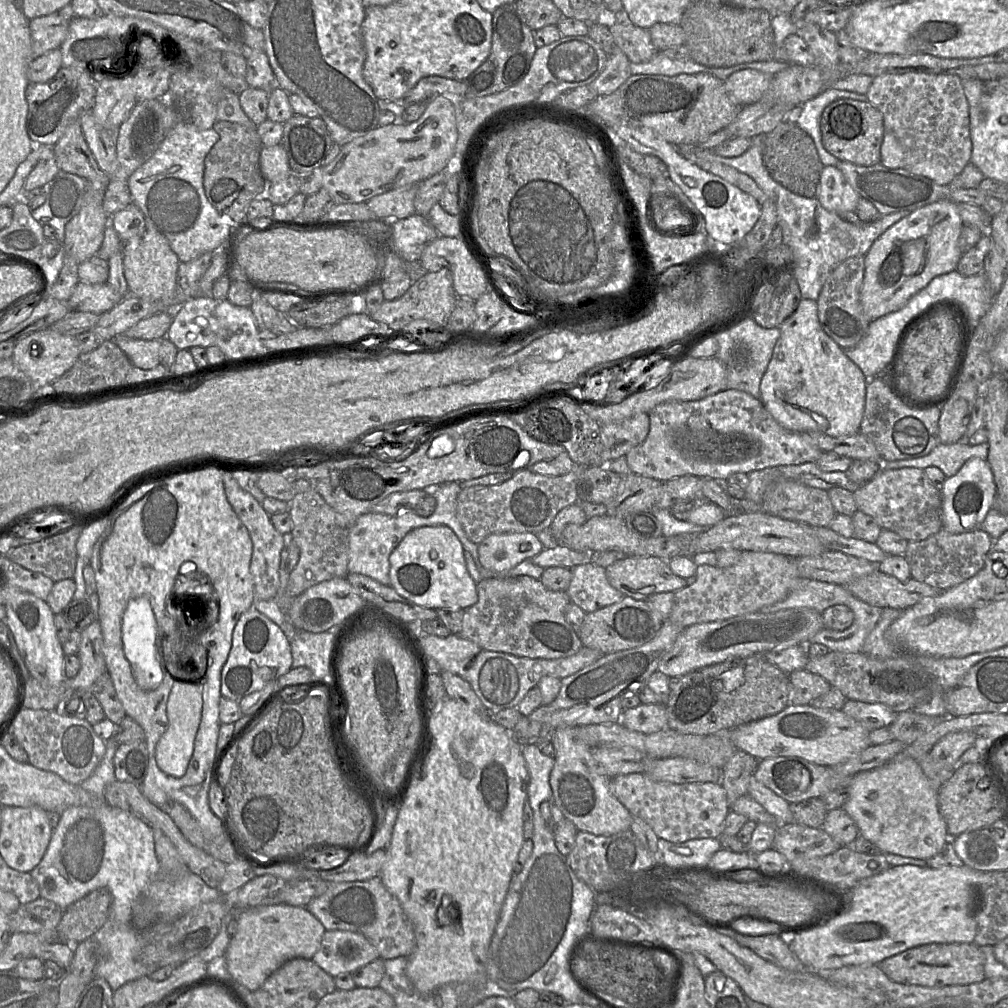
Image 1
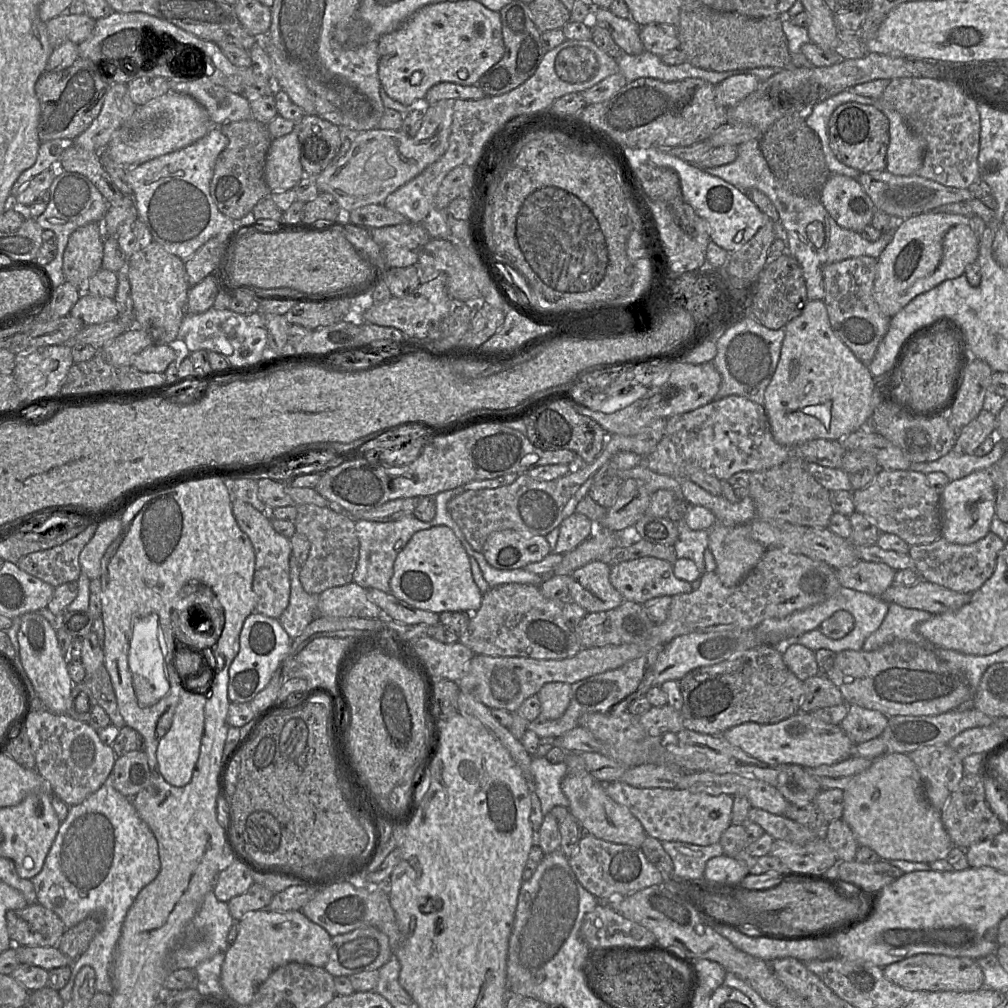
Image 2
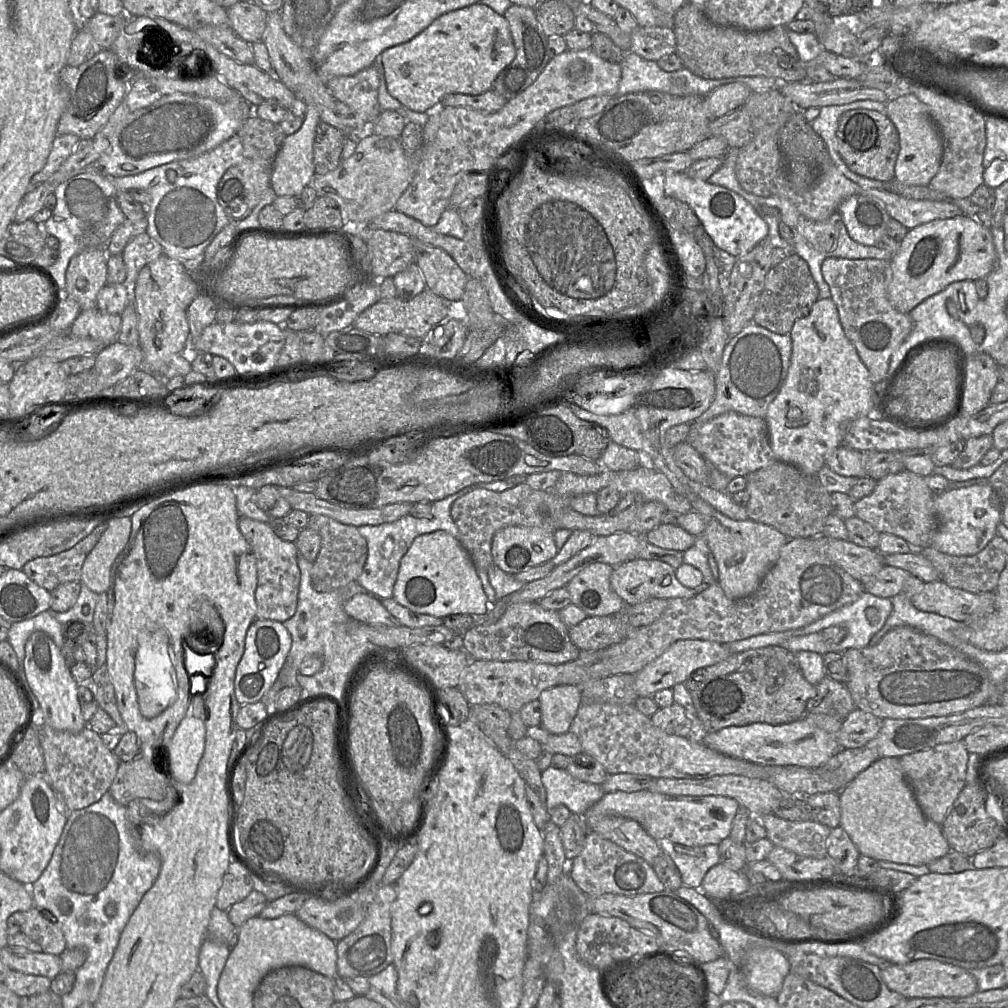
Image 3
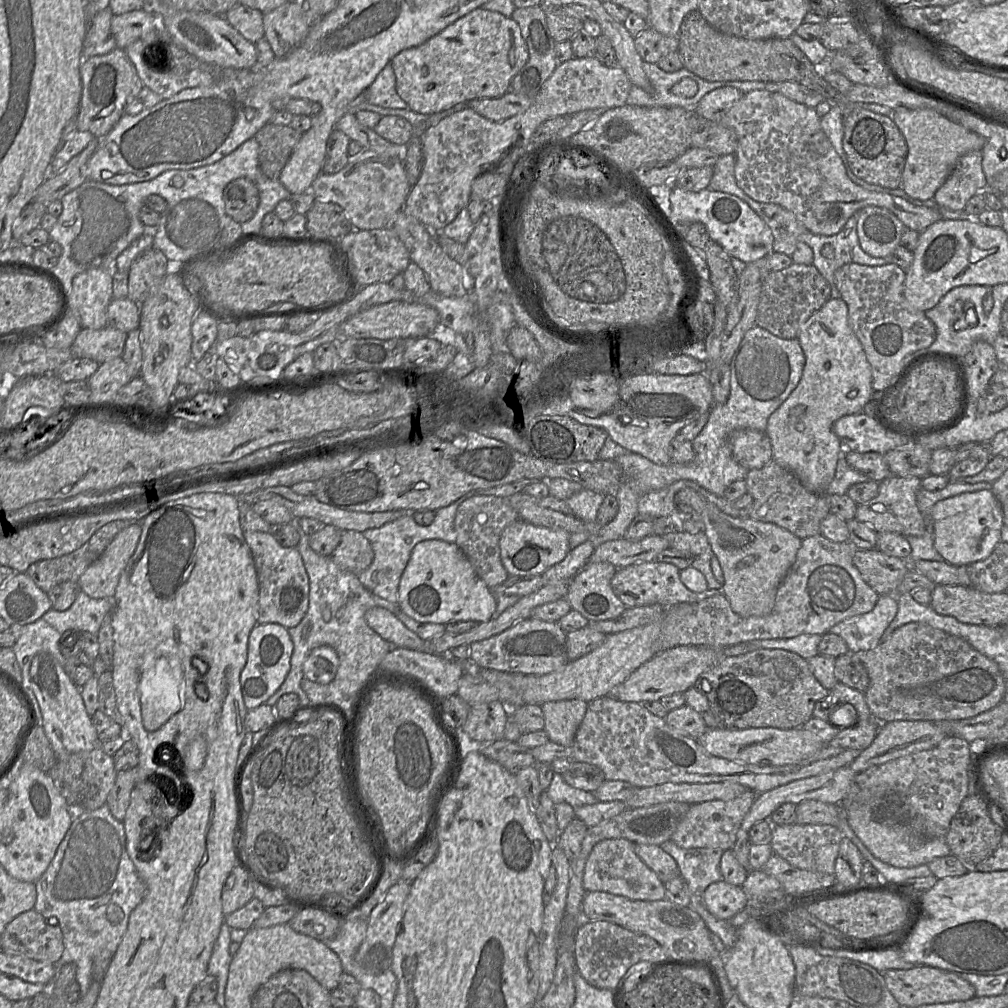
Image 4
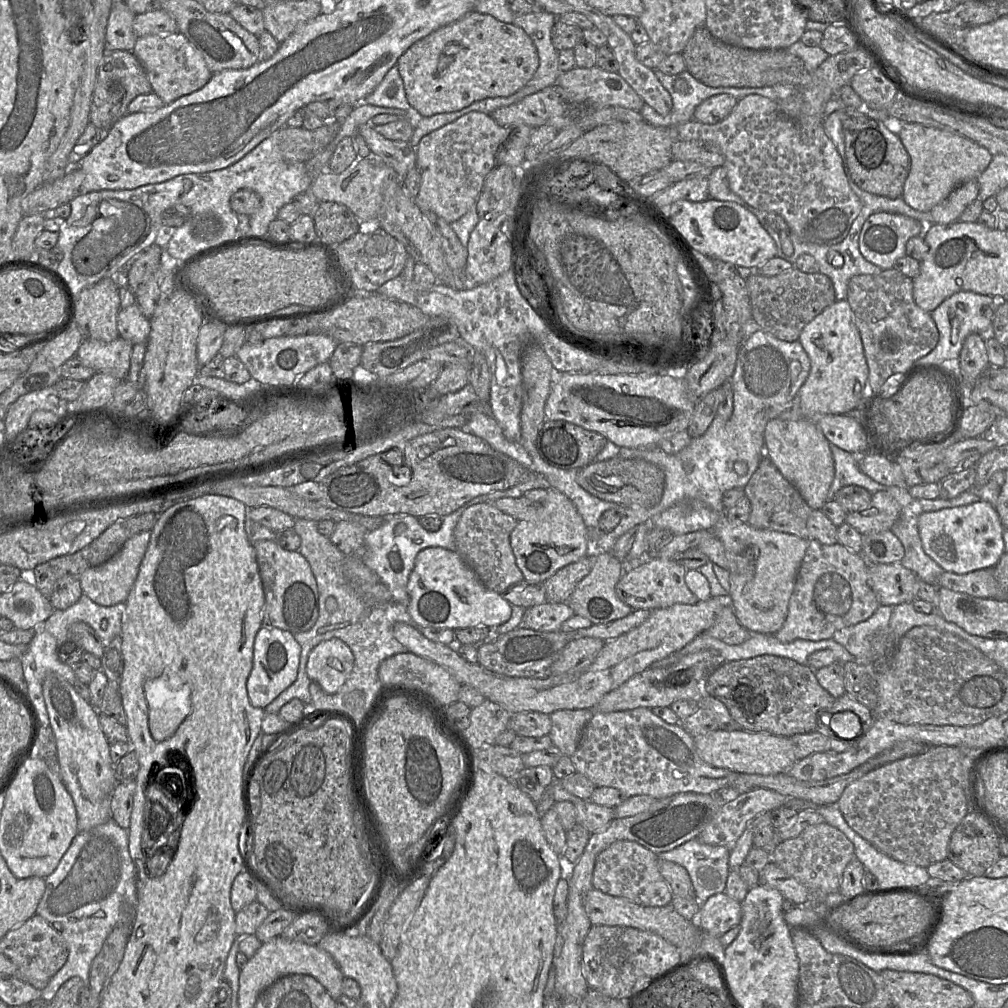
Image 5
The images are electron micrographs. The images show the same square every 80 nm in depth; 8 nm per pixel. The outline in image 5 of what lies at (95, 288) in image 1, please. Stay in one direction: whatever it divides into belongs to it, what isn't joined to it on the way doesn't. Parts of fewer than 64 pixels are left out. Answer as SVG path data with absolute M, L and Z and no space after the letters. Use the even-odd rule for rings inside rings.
M121 337L108 343L84 339L76 357L95 373L109 374L122 381L129 372L132 346Z

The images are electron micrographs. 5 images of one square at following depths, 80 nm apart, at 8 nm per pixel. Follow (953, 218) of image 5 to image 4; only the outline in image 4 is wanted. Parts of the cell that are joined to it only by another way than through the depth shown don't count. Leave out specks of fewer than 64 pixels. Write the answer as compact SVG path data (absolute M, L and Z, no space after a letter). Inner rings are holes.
M982 151L968 153L958 160L950 176L934 196L939 209L963 211L974 195L988 192L982 161Z

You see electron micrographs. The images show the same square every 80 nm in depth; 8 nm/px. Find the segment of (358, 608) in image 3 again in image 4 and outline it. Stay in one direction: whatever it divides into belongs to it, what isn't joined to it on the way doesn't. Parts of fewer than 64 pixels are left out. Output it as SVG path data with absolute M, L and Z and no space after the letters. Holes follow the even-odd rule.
M378 606L373 607L365 613L364 618L371 629L394 646L422 652L431 652L430 641L421 639L389 610Z

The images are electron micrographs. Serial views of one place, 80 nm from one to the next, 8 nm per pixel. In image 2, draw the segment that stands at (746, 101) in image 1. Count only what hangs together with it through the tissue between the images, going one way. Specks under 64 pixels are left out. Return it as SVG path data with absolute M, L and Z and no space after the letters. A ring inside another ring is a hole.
M750 74L728 77L716 85L717 103L726 109L733 107L755 92L760 80Z

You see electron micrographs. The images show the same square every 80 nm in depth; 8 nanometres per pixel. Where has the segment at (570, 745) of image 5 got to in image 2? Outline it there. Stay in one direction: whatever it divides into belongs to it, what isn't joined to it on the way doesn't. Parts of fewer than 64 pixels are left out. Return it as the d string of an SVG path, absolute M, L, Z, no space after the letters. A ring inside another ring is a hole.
M549 682L542 686L538 693L541 703L540 716L555 720L563 716L570 702L571 684Z

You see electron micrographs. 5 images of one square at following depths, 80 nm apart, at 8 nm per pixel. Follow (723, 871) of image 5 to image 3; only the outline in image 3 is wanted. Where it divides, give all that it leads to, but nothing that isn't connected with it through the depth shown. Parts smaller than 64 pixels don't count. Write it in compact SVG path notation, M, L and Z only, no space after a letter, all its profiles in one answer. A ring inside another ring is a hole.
M657 841L679 869L683 884L702 890L702 882L710 868L720 863L719 846L685 846L670 841Z

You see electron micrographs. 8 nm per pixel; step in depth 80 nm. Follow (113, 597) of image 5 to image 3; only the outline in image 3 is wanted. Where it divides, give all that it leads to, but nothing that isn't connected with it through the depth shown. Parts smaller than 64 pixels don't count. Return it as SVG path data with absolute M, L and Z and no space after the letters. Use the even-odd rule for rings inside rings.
M130 517L109 518L107 529L83 563L80 582L96 594L106 593L112 565L125 549L130 534Z

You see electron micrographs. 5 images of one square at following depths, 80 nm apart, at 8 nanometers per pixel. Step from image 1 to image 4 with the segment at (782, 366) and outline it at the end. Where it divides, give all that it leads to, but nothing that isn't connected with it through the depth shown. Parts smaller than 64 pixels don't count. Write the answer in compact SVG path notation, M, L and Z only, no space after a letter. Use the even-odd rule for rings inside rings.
M830 298L804 322L796 339L805 356L805 365L797 387L767 420L766 435L772 447L772 460L793 473L801 484L814 493L826 493L832 481L839 452L844 449L833 431L833 424L843 416L865 412L872 417L872 371L865 351L849 322L846 302Z

